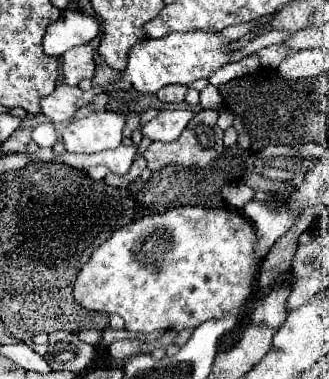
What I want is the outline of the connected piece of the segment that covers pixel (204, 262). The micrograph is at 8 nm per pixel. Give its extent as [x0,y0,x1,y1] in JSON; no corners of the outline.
[74,207,256,331]

